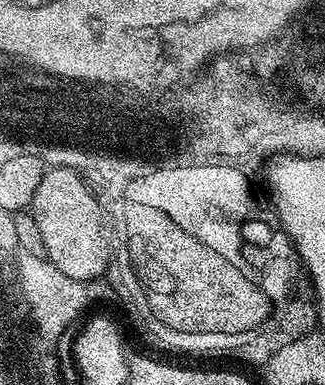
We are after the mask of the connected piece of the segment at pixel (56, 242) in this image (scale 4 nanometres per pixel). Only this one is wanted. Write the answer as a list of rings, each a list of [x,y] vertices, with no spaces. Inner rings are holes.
[[[68,167],[44,170],[41,186],[43,189],[47,187],[47,207],[57,205],[57,209],[47,209],[47,227],[42,229],[55,263],[68,275],[79,279],[99,279],[106,276],[107,266],[111,263],[111,239],[107,236],[109,216],[104,204],[101,201],[99,204],[99,199],[91,192],[89,184]],[[55,213],[59,217],[59,229],[51,231]]]

